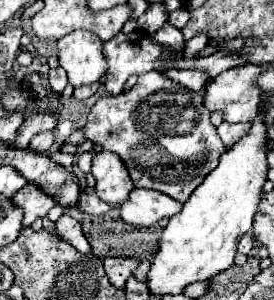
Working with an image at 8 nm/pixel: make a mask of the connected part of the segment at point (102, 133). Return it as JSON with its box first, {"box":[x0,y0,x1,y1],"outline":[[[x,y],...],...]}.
{"box":[84,71,228,203],"outline":[[[150,71],[146,75],[140,75],[138,83],[130,91],[124,91],[116,97],[100,97],[88,113],[84,137],[106,151],[120,155],[132,175],[134,187],[156,189],[180,203],[184,203],[192,195],[192,191],[204,181],[208,171],[218,165],[220,155],[228,151],[228,147],[218,137],[216,127],[210,123],[210,111],[204,107],[202,93],[194,93],[182,87],[180,83],[168,79],[162,71]]]}

